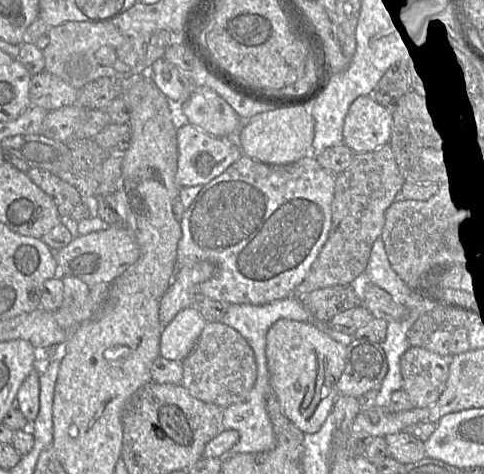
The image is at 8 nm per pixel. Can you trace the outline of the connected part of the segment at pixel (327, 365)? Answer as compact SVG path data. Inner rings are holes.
M280 319L267 332L266 357L271 390L276 394L284 415L304 434L318 432L338 397L337 383L345 369L346 347L312 324Z

